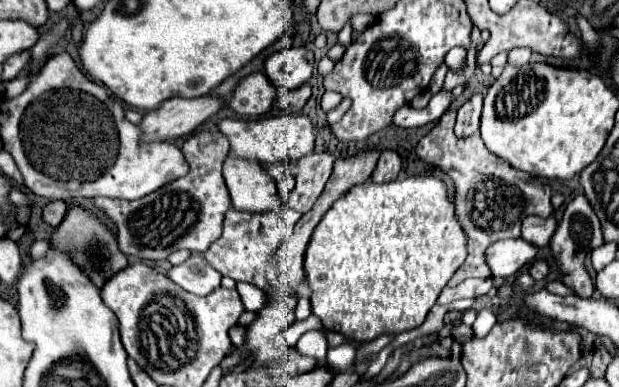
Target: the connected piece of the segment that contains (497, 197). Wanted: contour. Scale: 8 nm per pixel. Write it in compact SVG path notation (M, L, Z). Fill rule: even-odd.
M449 109L439 123L417 143L415 153L421 161L431 163L435 167L441 167L455 183L455 217L459 219L459 225L463 227L467 235L467 259L465 263L455 271L455 275L449 281L449 287L459 285L467 277L489 277L487 263L483 263L483 249L487 245L505 239L505 237L519 237L521 235L521 221L527 215L539 215L549 217L553 213L551 205L551 187L537 177L531 177L531 173L523 173L491 153L479 135L459 139L453 133L455 125L455 111Z

